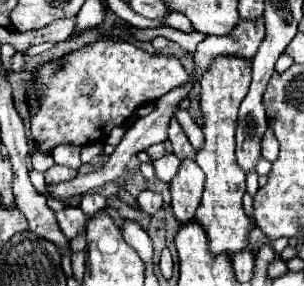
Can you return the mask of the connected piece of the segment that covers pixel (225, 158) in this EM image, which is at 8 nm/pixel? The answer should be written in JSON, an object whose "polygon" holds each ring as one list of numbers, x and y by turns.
{"polygon":[[216,57,212,63,214,65,210,65,208,71,202,73,198,81,202,85,202,99,200,99,202,115,204,115,202,133,206,141,204,141,204,149,198,151,196,155,196,163,206,175,206,185,204,185,204,197,202,197,202,205,198,207,196,221,206,231,212,255,220,255,220,253,234,255,238,251,250,249,248,237,252,231,250,219,242,207,242,195,246,191,246,175,236,163,236,155,234,155,236,115,250,87,252,61,244,57]]}

